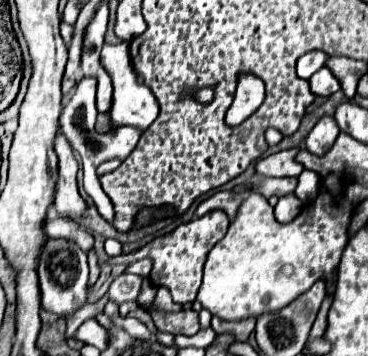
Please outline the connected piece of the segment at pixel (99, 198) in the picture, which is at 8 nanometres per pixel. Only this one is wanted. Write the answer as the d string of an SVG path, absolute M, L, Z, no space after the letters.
M85 77L85 79L81 79L79 85L77 85L77 89L75 89L75 95L71 97L69 103L65 103L59 121L61 121L63 135L71 141L73 149L81 155L83 171L85 171L83 187L85 187L87 195L95 201L95 207L97 207L99 215L101 215L103 219L107 219L109 223L113 223L113 203L111 203L111 201L107 199L107 195L103 193L95 169L97 169L103 161L109 161L109 159L121 159L121 161L123 161L123 159L135 149L135 145L137 145L137 141L139 141L139 137L141 137L141 131L139 131L139 129L133 129L133 127L119 127L119 129L115 129L115 131L109 131L109 133L99 135L99 133L95 131L95 119L97 119L95 87L97 87L95 77Z

